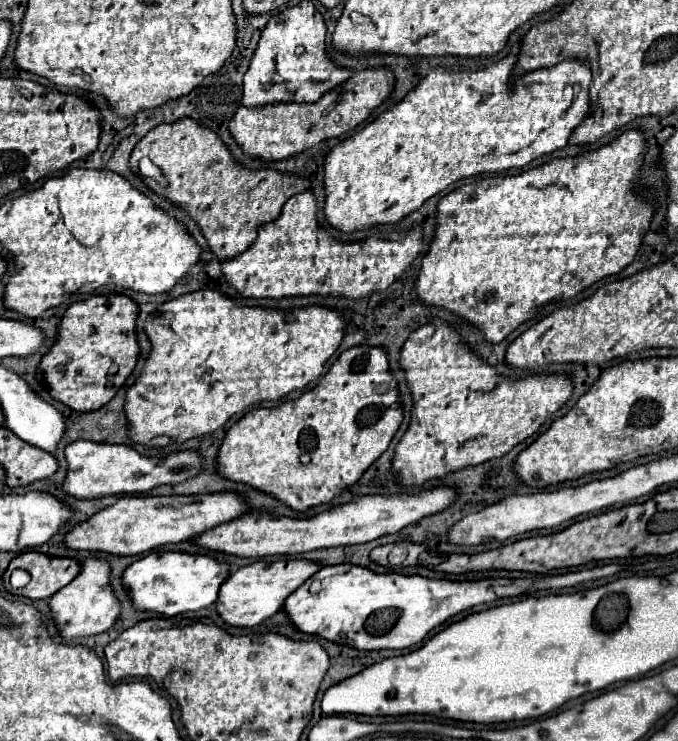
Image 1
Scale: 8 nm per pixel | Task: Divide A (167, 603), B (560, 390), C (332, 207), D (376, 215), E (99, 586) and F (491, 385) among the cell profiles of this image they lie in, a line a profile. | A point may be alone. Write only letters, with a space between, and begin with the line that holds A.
A
B F
C D
E

